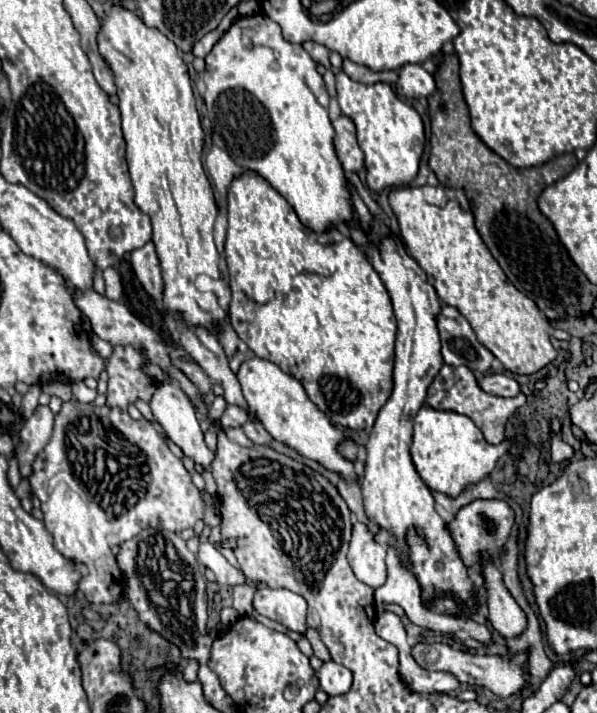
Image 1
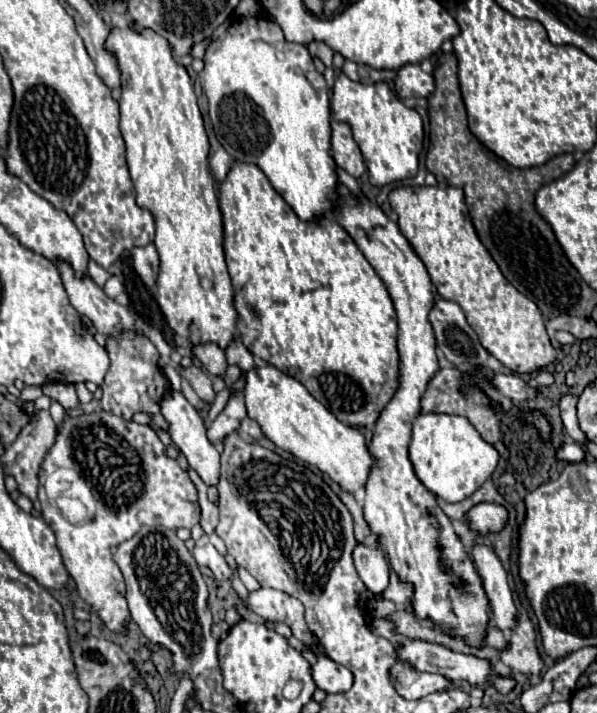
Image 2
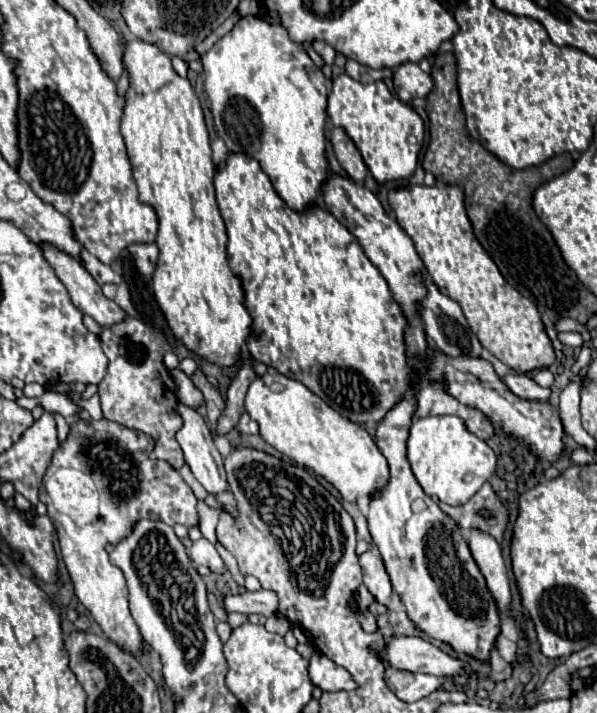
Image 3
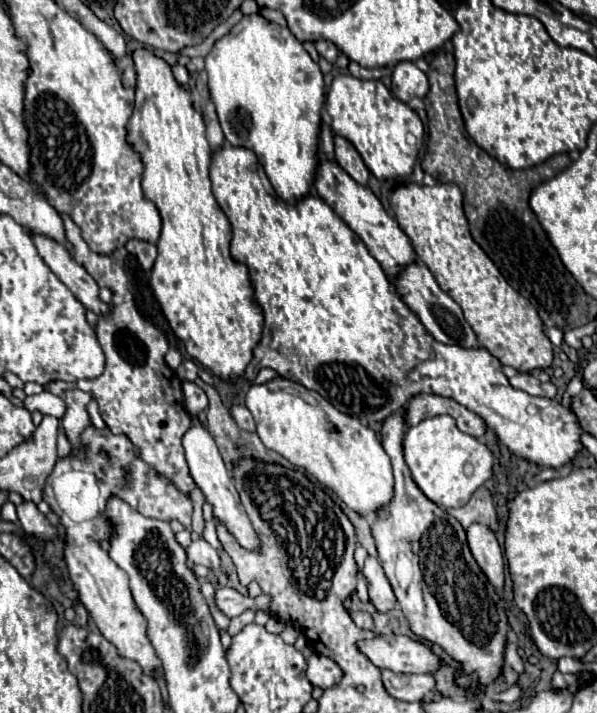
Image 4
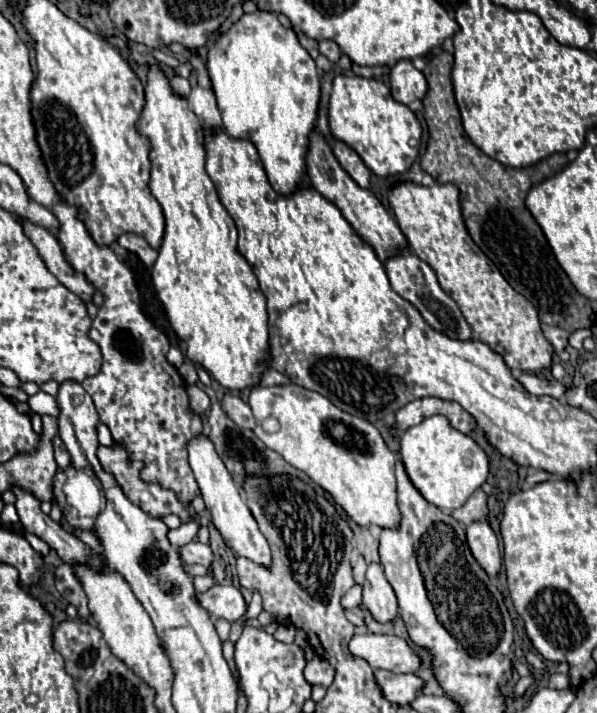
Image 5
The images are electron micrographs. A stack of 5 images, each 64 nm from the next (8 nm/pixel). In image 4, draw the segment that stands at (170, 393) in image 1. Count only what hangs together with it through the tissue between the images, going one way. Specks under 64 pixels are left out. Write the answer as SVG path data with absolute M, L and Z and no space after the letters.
M190 414L190 418L192 418L192 426L182 436L182 446L184 446L186 462L188 462L188 468L190 468L190 474L196 482L196 486L206 494L206 500L214 506L214 516L220 522L226 524L226 528L236 536L238 544L244 546L244 548L258 548L256 534L252 532L252 524L248 524L248 516L246 516L242 504L240 504L240 496L236 496L236 488L230 480L230 474L224 466L224 460L218 452L218 446L214 442L214 438L210 436L206 426L196 416Z

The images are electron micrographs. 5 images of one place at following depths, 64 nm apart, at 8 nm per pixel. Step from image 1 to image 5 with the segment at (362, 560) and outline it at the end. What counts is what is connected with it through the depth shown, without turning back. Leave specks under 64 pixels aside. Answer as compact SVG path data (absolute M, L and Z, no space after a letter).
M368 564L364 582L364 606L378 622L390 622L398 614L398 602L380 564Z

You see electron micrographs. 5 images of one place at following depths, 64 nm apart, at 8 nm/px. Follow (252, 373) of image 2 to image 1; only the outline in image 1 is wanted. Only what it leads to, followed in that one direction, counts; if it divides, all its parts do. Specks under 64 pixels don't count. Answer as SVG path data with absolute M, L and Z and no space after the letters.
M262 358L244 360L236 372L236 378L242 386L250 412L258 416L258 420L272 434L274 440L288 444L310 460L322 462L324 468L342 474L346 480L358 478L356 462L346 462L336 452L336 442L344 440L344 434L308 400L302 384L296 378L284 374L276 364Z

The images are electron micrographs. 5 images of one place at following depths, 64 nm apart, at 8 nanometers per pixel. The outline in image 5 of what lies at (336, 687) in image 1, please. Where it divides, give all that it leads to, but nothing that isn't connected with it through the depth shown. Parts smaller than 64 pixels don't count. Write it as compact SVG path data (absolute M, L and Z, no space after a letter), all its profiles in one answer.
M314 656L308 664L306 664L306 670L304 670L304 676L306 676L306 680L314 686L314 684L318 684L318 686L324 686L324 688L328 688L330 684L332 684L332 680L334 680L334 668L330 666L330 662L326 660L326 658L320 658L320 656Z

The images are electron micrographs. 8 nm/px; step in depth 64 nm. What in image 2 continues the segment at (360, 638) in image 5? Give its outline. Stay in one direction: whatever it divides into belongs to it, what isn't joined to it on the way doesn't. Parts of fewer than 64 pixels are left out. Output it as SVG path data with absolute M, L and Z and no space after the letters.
M412 640L412 642L404 644L402 648L398 648L398 658L404 658L404 660L412 662L414 668L420 670L420 672L436 672L436 674L448 676L450 680L466 680L472 686L484 686L484 684L488 684L488 686L494 686L500 694L508 694L516 686L516 680L510 678L510 676L498 674L496 668L494 668L494 664L490 660L476 658L476 656L470 656L470 654L452 652L446 646L430 644L430 642L424 642L424 640Z

